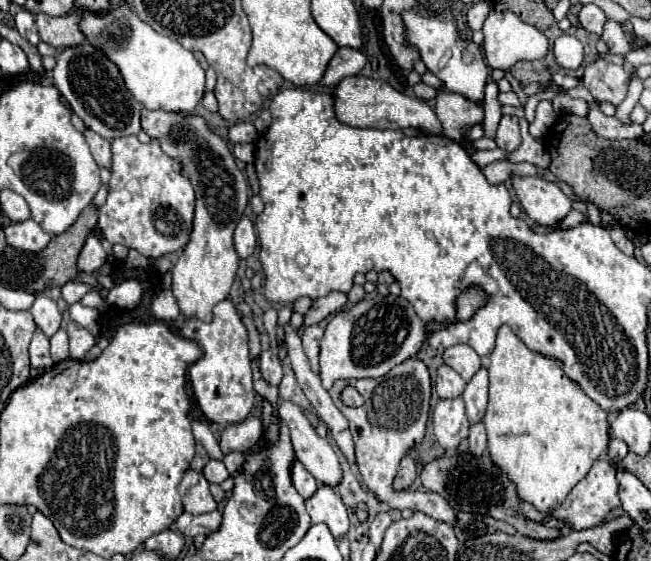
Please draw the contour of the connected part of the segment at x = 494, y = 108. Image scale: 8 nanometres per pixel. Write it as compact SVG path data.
M491 81L487 87L485 87L485 121L483 121L483 127L485 127L485 137L495 137L495 131L497 131L497 125L499 125L499 119L501 119L501 103L497 101L497 83Z

